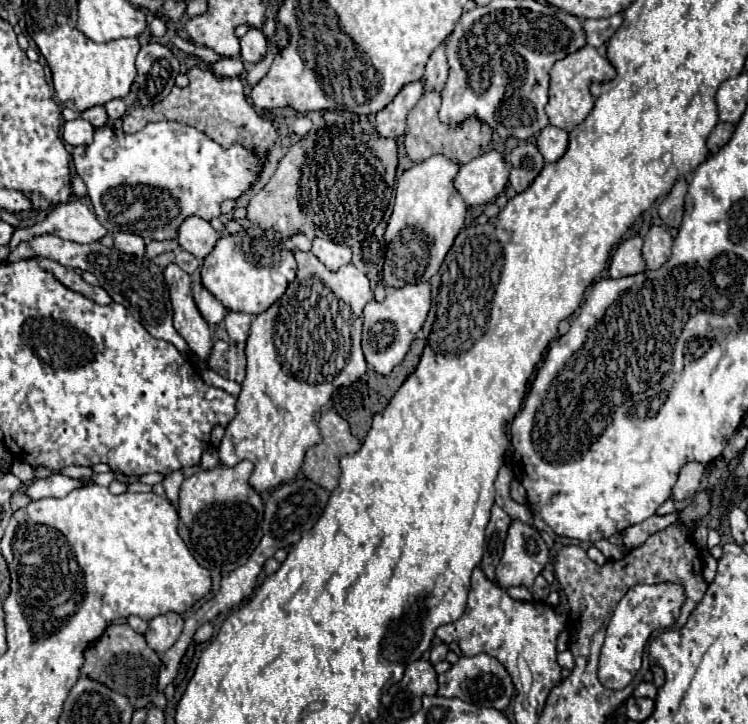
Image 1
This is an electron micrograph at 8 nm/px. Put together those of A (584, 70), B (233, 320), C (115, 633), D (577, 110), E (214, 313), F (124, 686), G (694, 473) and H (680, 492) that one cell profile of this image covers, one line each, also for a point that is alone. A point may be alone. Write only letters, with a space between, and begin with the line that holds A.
A D
B
C F
E
G H

